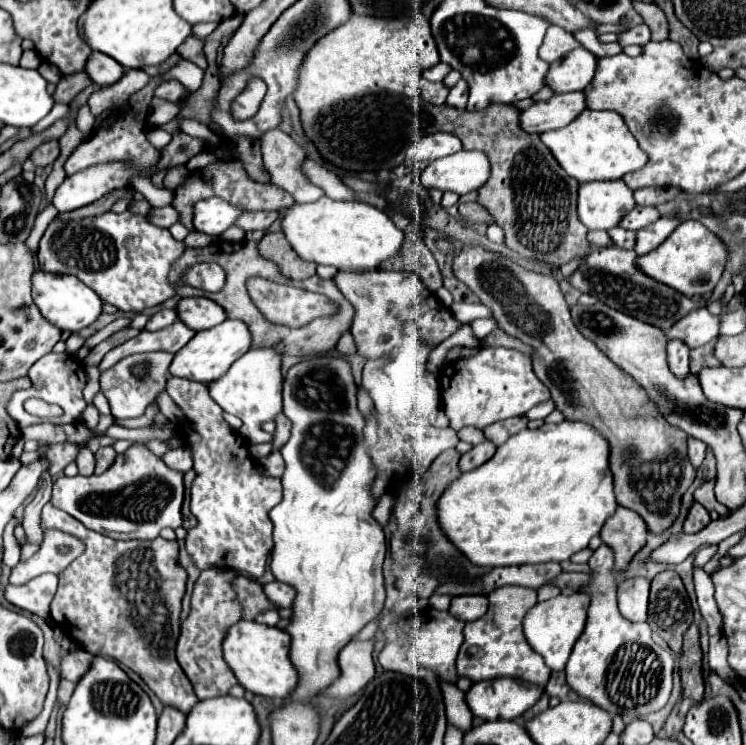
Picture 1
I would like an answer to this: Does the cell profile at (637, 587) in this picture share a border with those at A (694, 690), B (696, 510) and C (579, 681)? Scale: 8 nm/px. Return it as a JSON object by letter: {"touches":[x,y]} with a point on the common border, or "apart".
{"A":"apart","B":"apart","C":{"touches":[619,610]}}

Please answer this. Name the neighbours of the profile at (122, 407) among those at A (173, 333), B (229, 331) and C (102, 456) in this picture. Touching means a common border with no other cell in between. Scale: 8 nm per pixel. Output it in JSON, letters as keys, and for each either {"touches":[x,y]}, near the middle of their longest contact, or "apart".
{"A":{"touches":[137,353]},"B":{"touches":[170,363]},"C":"apart"}

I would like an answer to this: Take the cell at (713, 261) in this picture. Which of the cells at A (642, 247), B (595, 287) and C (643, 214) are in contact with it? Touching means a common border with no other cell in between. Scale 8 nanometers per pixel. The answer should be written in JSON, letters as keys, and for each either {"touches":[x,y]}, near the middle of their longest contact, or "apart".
{"A":{"touches":[661,242]},"B":{"touches":[661,281]},"C":"apart"}

